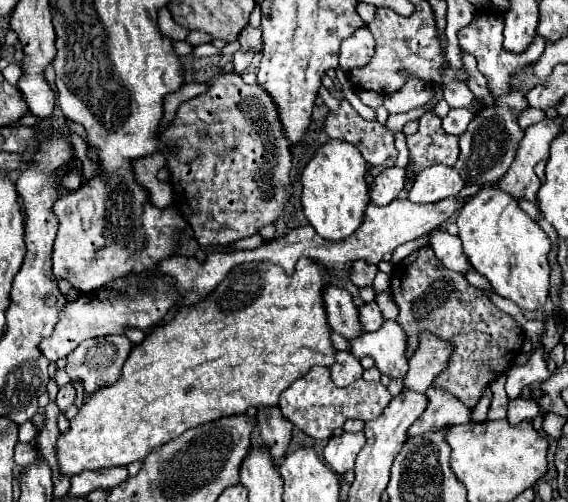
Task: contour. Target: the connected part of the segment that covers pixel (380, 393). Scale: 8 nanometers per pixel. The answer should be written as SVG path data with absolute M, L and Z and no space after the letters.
M315 366L307 376L299 378L295 384L291 384L287 390L281 392L279 408L283 416L293 422L299 430L303 430L307 436L327 440L331 438L335 428L341 428L345 420L357 418L357 420L375 420L383 408L391 402L389 390L381 382L365 382L363 378L355 380L353 384L345 388L337 388L329 378L329 368Z

